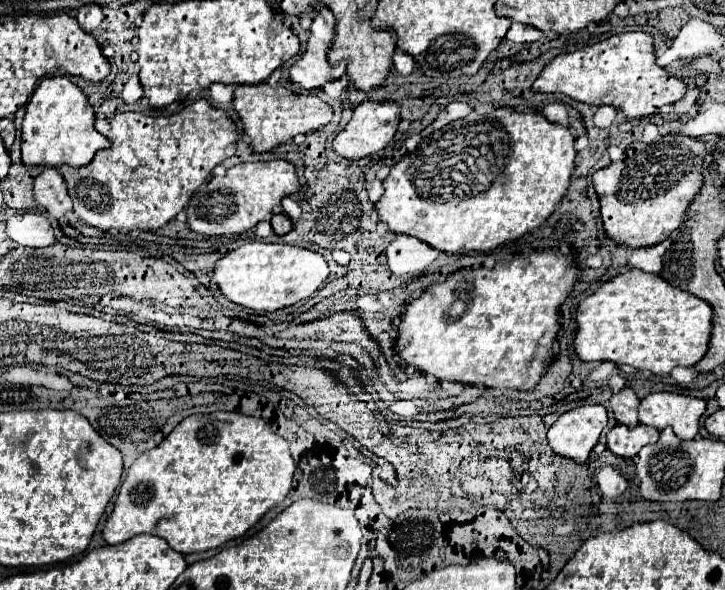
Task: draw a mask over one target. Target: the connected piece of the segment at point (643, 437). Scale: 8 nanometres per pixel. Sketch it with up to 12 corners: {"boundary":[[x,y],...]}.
{"boundary":[[615,425],[607,447],[619,457],[635,457],[655,443],[655,427]]}

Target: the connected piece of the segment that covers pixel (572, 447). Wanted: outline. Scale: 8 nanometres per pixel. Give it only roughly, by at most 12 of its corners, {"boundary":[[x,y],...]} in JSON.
{"boundary":[[581,405],[549,427],[555,453],[583,463],[605,425],[603,405]]}

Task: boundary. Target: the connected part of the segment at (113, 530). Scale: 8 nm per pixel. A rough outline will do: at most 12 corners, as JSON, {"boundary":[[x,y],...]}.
{"boundary":[[189,415],[131,465],[103,539],[183,555],[291,489],[263,419]]}

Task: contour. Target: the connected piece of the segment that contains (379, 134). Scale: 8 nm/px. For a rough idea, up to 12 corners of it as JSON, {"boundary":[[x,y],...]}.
{"boundary":[[363,101],[333,151],[361,159],[389,145],[399,125],[395,103]]}

